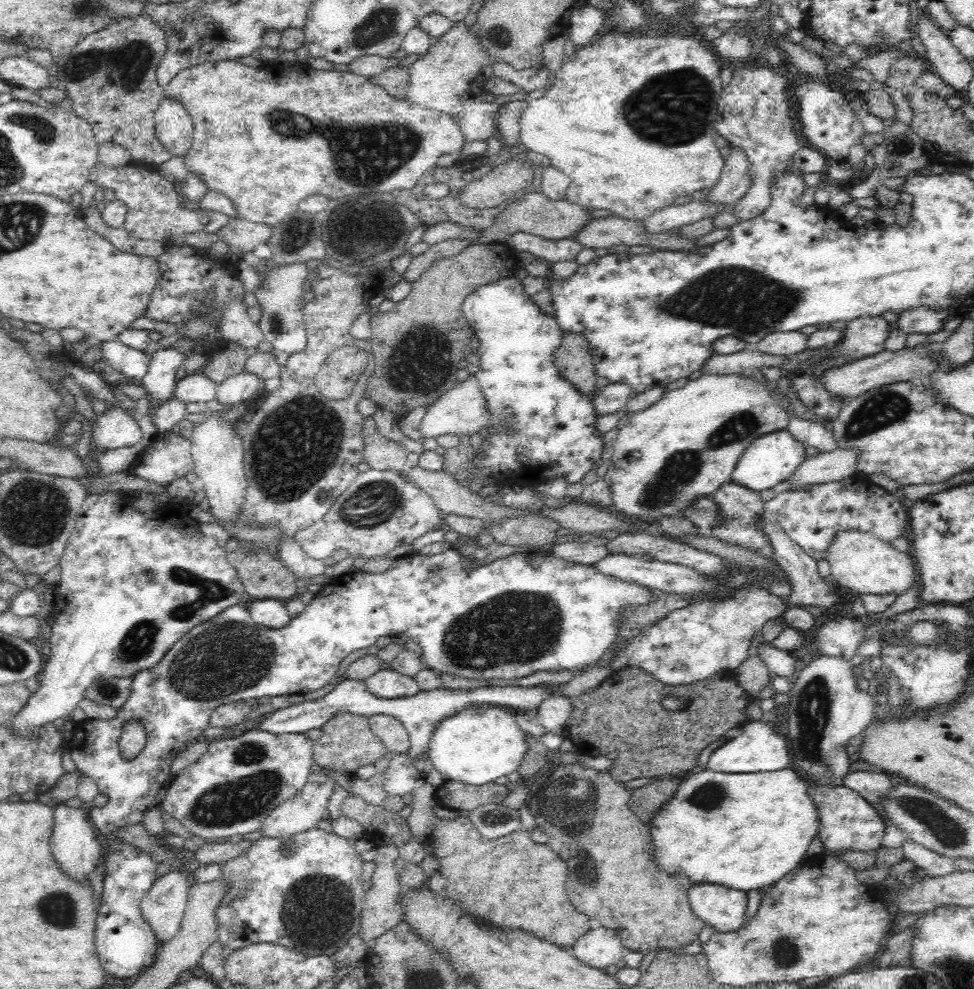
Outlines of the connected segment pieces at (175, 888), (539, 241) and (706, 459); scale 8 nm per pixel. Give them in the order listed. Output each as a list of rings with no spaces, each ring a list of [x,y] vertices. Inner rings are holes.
[[[171,869],[154,880],[141,900],[141,916],[151,926],[159,945],[167,943],[180,930],[190,888],[187,877]]]
[[[516,232],[506,240],[508,246],[516,249],[519,254],[528,253],[542,262],[554,264],[557,262],[575,262],[576,256],[583,246],[569,237],[560,240],[548,240],[541,236]]]
[[[746,374],[701,375],[697,380],[692,380],[692,382],[688,381],[685,386],[678,388],[678,390],[664,393],[662,398],[653,406],[634,414],[634,416],[628,417],[628,422],[618,432],[618,440],[614,444],[614,452],[611,455],[609,468],[603,477],[611,488],[614,509],[622,513],[622,515],[640,520],[640,522],[654,526],[661,525],[664,517],[678,515],[684,508],[687,508],[688,504],[694,498],[706,496],[706,494],[713,494],[726,480],[731,480],[731,474],[735,469],[736,463],[740,460],[746,448],[749,448],[754,440],[760,439],[760,436],[785,429],[786,424],[788,424],[788,417],[789,415],[776,404],[776,400],[771,395],[770,390],[752,377],[746,376]]]

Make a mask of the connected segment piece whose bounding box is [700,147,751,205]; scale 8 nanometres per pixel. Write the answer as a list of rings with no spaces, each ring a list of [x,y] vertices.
[[[731,148],[715,186],[706,190],[700,201],[718,205],[734,205],[751,186],[750,163],[744,151]]]

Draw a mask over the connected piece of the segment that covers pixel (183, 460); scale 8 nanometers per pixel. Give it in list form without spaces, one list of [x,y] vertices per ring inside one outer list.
[[[171,430],[157,433],[150,446],[135,460],[128,470],[150,482],[168,486],[174,479],[182,478],[194,468],[192,442]]]

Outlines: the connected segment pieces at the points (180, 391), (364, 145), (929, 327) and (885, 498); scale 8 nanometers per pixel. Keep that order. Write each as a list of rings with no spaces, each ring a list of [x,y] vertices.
[[[195,372],[186,376],[176,384],[173,396],[186,404],[204,404],[215,400],[218,386],[201,372]]]
[[[233,60],[210,61],[181,70],[166,86],[162,87],[162,90],[165,98],[181,102],[193,118],[195,126],[193,141],[188,152],[184,154],[187,170],[194,172],[196,177],[200,177],[208,185],[210,191],[225,194],[235,204],[238,218],[272,227],[298,209],[300,200],[304,200],[307,196],[322,195],[330,200],[359,193],[374,192],[376,194],[378,192],[382,194],[382,192],[391,193],[400,189],[410,190],[418,184],[420,178],[428,172],[427,170],[436,166],[440,156],[459,151],[465,143],[464,135],[460,133],[460,129],[448,113],[426,109],[407,98],[391,97],[382,87],[373,85],[364,76],[352,74],[350,71],[314,68],[306,61],[296,60],[291,65],[272,61],[258,67],[250,67]]]
[[[914,308],[910,312],[902,312],[898,318],[900,330],[909,332],[920,332],[920,334],[932,334],[938,332],[945,324],[946,316],[952,312],[936,310],[936,308]]]
[[[857,473],[847,479],[815,484],[801,494],[790,490],[776,493],[772,499],[764,502],[763,508],[764,513],[774,516],[785,533],[816,560],[824,559],[826,548],[838,530],[871,532],[889,543],[906,532],[909,521],[905,500],[876,486],[867,476]]]

